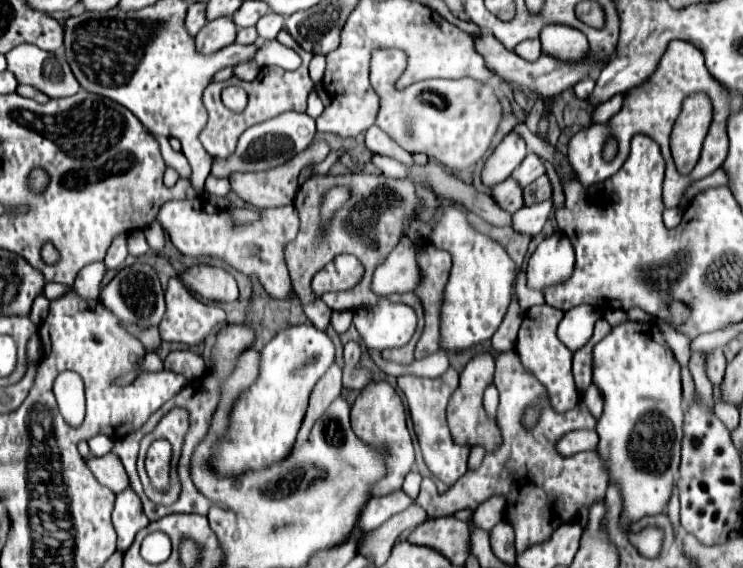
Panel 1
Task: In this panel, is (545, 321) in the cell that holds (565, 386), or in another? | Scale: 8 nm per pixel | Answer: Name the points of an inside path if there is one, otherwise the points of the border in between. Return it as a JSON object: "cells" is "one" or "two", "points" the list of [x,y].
{"cells":"one","points":[[544,353]]}

